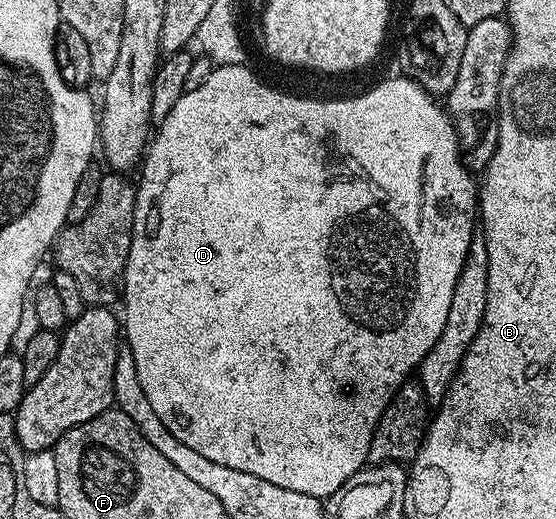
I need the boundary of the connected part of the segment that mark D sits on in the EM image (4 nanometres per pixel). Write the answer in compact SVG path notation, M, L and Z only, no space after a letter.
M234 64L234 65L226 65L226 66L225 66L225 67L221 67L221 66L213 66L213 67L212 67L212 68L211 68L211 70L209 70L209 72L208 72L208 76L206 76L206 81L205 81L205 82L203 82L203 84L202 84L202 85L198 85L198 89L197 89L197 90L191 90L191 91L189 91L189 92L186 92L186 93L184 93L184 95L183 95L183 96L182 96L182 97L178 97L178 101L177 101L177 103L176 103L176 104L175 104L175 105L174 105L174 109L170 109L170 113L166 113L166 117L165 117L165 118L164 118L164 120L162 120L162 122L160 122L160 123L159 123L159 125L158 125L158 126L157 126L157 127L156 127L156 128L155 128L155 131L154 131L154 134L153 134L153 135L152 135L152 136L151 136L151 139L150 139L150 142L149 142L149 144L148 144L148 146L147 146L147 148L146 148L146 150L145 150L145 152L144 152L144 154L143 154L143 156L142 156L142 166L141 166L141 167L140 167L140 168L139 168L139 171L140 171L140 170L141 170L141 171L140 171L140 179L139 179L139 178L138 178L138 182L137 182L137 183L136 183L136 204L135 204L135 205L134 205L134 229L133 229L133 230L132 230L132 240L131 240L131 241L130 241L130 253L129 253L129 254L128 254L128 260L127 260L127 261L126 261L126 269L125 269L125 270L124 270L124 281L123 281L123 284L122 284L122 304L123 304L123 303L124 303L124 315L123 315L123 311L122 311L122 335L123 335L123 338L124 338L124 339L125 339L125 340L126 340L126 345L127 345L127 346L128 346L128 348L129 348L129 349L130 349L130 353L131 353L131 354L132 354L132 356L133 356L133 357L134 357L134 369L138 369L138 381L142 381L142 390L144 390L144 392L146 392L146 398L147 398L147 399L149 399L149 400L150 400L150 409L154 409L154 413L158 413L158 418L160 418L160 419L161 419L161 421L162 421L162 425L166 425L166 429L170 429L170 433L174 433L174 437L178 437L178 441L182 441L182 445L190 445L190 449L194 449L194 450L195 450L195 451L197 451L197 453L202 453L202 457L206 457L206 458L208 458L208 459L209 459L209 460L210 460L210 461L215 461L215 463L217 463L217 465L226 465L226 466L228 466L228 467L229 467L229 468L230 468L230 469L242 469L242 473L254 473L254 477L262 477L262 481L271 481L271 482L272 482L272 484L274 484L274 485L279 485L279 487L281 487L281 489L294 489L294 490L295 490L295 492L297 492L297 493L310 493L310 497L314 497L314 498L315 498L315 499L319 499L319 500L321 500L321 501L326 501L326 500L327 500L327 499L328 499L328 498L329 498L329 497L331 497L331 495L333 495L333 494L334 494L334 492L336 492L336 491L337 491L337 490L338 490L338 489L342 489L342 485L346 485L346 481L350 481L350 477L354 477L354 473L358 473L358 472L359 472L359 471L361 471L361 470L362 470L362 469L363 469L363 467L365 467L365 465L366 465L366 464L367 464L367 463L368 463L368 454L369 454L369 453L370 453L370 445L371 445L371 444L372 444L372 434L373 434L373 433L374 433L374 429L375 429L375 428L376 428L376 426L377 426L377 425L378 425L378 421L379 421L379 420L380 420L380 418L381 418L381 417L382 417L382 413L383 413L383 412L384 412L384 410L385 410L385 409L387 409L387 407L388 407L388 406L389 406L389 405L390 405L390 401L391 401L391 400L392 400L392 398L393 398L393 397L395 397L395 396L396 396L396 391L397 391L397 389L399 389L399 387L401 387L401 385L403 385L403 384L404 384L404 383L407 383L407 382L409 382L409 379L410 379L410 376L411 376L411 375L408 375L408 374L410 374L410 373L411 373L411 371L412 371L412 374L413 374L413 372L415 372L415 371L416 371L416 370L417 370L417 368L419 368L419 365L420 365L420 363L421 363L421 361L423 361L423 359L424 359L424 358L425 358L425 357L426 357L426 353L430 353L430 352L431 352L431 351L432 351L432 350L433 350L433 349L434 349L434 345L435 345L435 344L436 344L436 342L437 342L437 341L438 341L438 337L442 337L442 329L446 329L446 317L450 317L450 300L451 300L451 299L453 299L453 297L454 297L454 285L458 285L458 273L462 273L462 269L463 269L463 268L464 268L464 262L465 262L465 261L466 261L466 257L467 257L467 256L468 256L468 250L469 250L469 249L470 249L470 241L471 241L471 240L472 240L472 236L473 236L473 235L475 235L475 234L477 234L477 231L478 231L478 179L477 179L477 176L476 176L476 175L475 175L475 174L473 174L473 172L471 172L471 171L469 171L469 170L468 170L468 168L467 168L467 167L465 167L465 165L464 165L464 161L463 161L463 158L462 158L462 152L461 152L461 150L460 150L460 142L459 142L459 141L458 141L458 137L457 137L457 136L456 136L456 130L455 130L455 129L454 129L454 125L453 125L453 124L452 124L452 121L451 121L451 119L449 119L449 118L448 118L448 112L447 112L447 110L445 110L445 108L444 108L444 107L443 107L443 106L441 106L441 104L440 104L440 107L439 107L439 105L438 105L438 104L436 104L436 103L439 103L439 102L437 102L437 100L436 100L436 99L435 99L435 98L433 98L433 96L431 96L431 95L429 95L429 94L428 94L428 92L427 92L427 91L425 91L425 90L424 90L424 88L423 88L423 87L420 87L420 86L419 86L419 85L417 85L417 83L415 83L415 81L413 81L413 80L412 80L412 79L410 79L410 78L407 78L407 77L401 77L401 79L384 79L384 80L382 80L382 81L381 81L381 83L380 83L380 84L378 84L378 85L377 85L377 87L372 87L372 88L370 88L370 89L369 89L369 91L364 91L364 92L362 92L362 93L361 93L361 95L356 95L356 96L354 96L354 97L353 97L353 99L307 99L307 97L306 97L306 96L304 96L304 95L287 95L287 93L286 93L286 92L284 92L284 91L279 91L279 89L278 89L278 88L276 88L276 87L271 87L271 85L270 85L270 84L268 84L268 83L263 83L263 81L262 81L262 80L260 80L260 79L259 79L259 77L258 77L258 76L256 76L256 75L255 75L255 73L254 73L254 72L252 72L252 71L251 71L251 69L250 69L250 68L249 68L249 67L250 67L250 66L248 66L248 65L245 65L245 64Z

